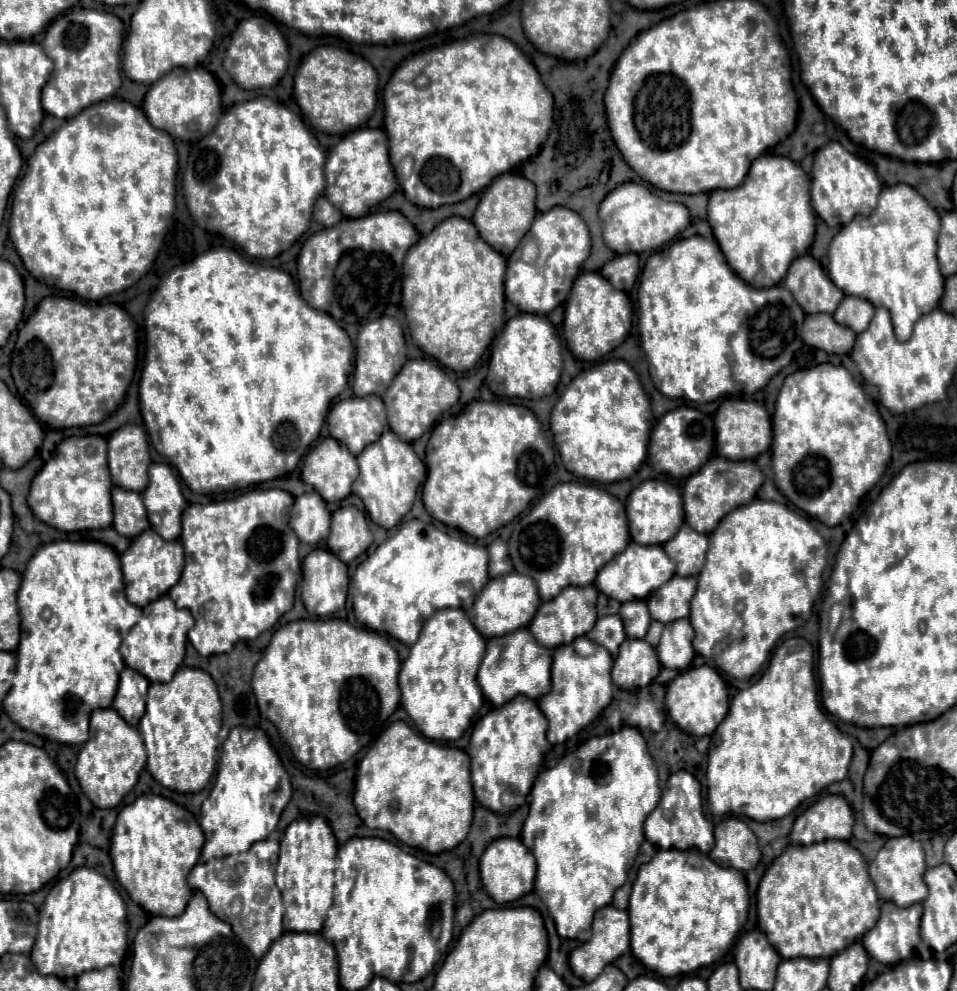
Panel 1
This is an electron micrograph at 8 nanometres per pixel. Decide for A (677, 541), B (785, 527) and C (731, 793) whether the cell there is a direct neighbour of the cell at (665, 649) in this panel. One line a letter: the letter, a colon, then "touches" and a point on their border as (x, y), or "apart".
A: apart
B: touches (693, 635)
C: apart

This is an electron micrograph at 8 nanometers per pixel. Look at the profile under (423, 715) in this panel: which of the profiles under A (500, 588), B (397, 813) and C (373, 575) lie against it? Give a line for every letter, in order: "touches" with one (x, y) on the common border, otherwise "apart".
A: touches (475, 627)
B: touches (430, 739)
C: touches (431, 616)

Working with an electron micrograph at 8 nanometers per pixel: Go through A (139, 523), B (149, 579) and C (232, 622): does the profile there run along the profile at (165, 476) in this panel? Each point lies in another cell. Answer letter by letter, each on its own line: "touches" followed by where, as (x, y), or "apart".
A: touches (146, 510)
B: touches (162, 536)
C: touches (180, 521)

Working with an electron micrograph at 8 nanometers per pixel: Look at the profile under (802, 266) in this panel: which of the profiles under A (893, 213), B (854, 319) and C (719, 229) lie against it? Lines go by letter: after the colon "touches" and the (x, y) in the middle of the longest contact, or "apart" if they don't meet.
A: touches (832, 281)
B: touches (838, 306)
C: touches (791, 265)

